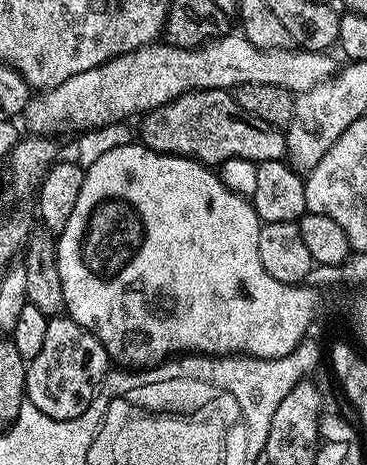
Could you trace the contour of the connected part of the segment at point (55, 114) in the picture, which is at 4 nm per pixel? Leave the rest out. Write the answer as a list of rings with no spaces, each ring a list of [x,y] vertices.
[[[230,32],[224,37],[210,40],[195,50],[170,44],[150,44],[132,54],[121,54],[101,66],[81,72],[79,76],[71,76],[53,90],[46,90],[30,97],[23,111],[25,126],[33,136],[57,136],[60,130],[77,130],[84,132],[100,126],[109,126],[112,122],[128,119],[128,114],[136,110],[153,110],[172,104],[181,97],[197,90],[227,90],[232,91],[239,86],[278,86],[298,95],[304,90],[315,88],[315,84],[323,84],[332,74],[336,74],[339,63],[332,58],[332,53],[316,50],[290,48],[288,50],[264,50],[255,48],[251,40],[247,40],[240,32]]]

